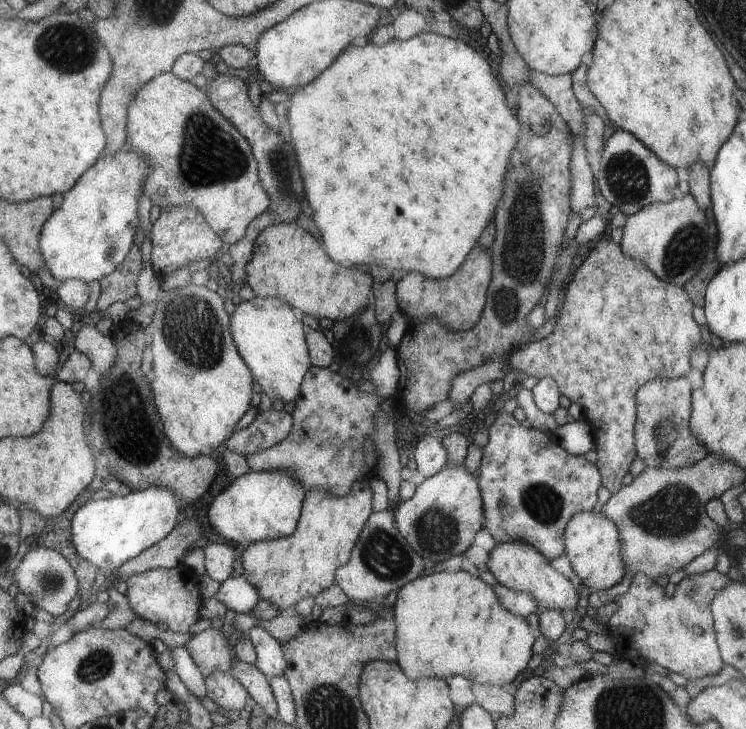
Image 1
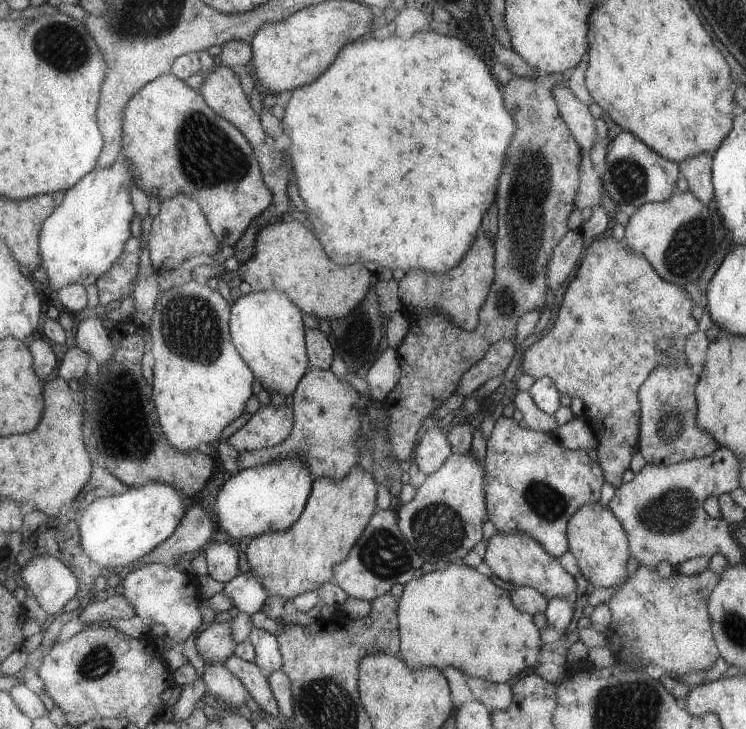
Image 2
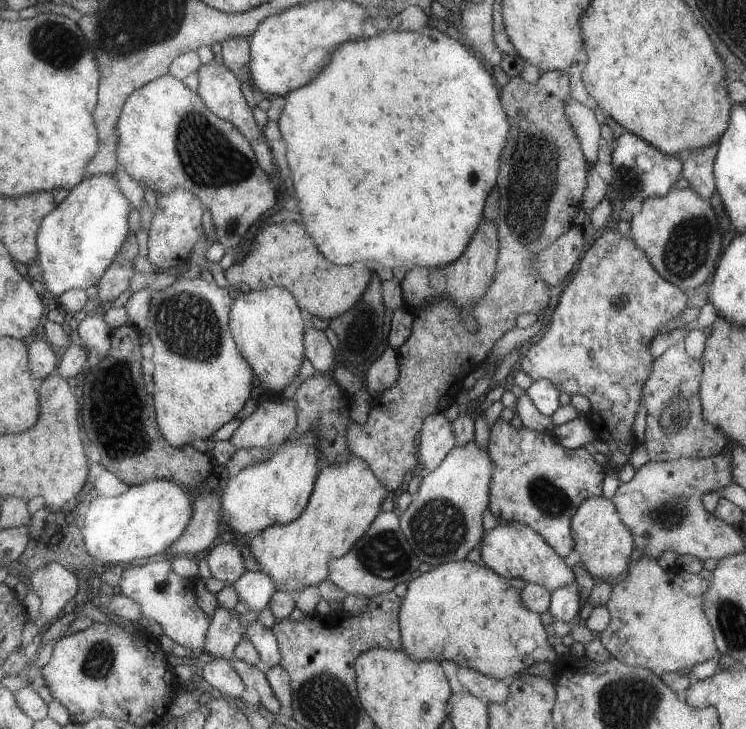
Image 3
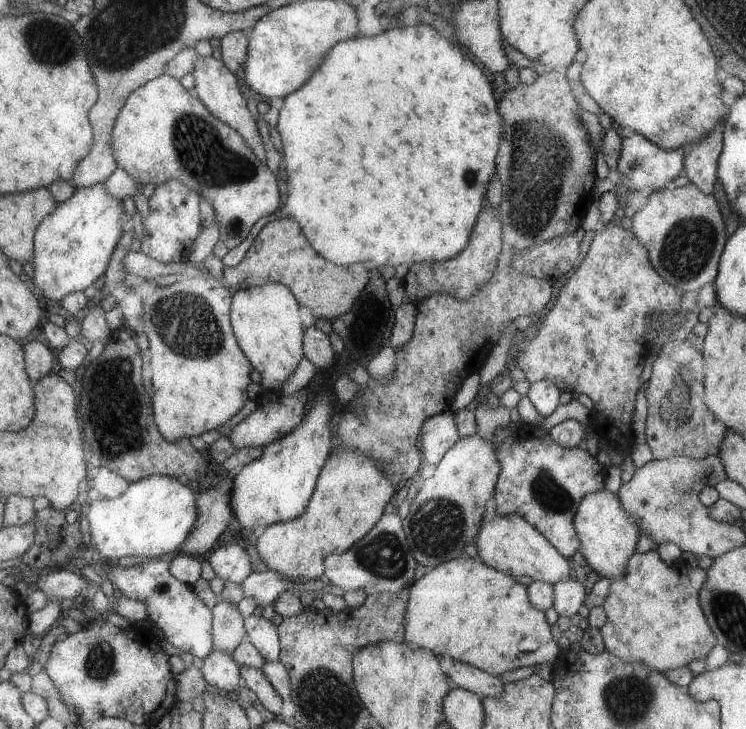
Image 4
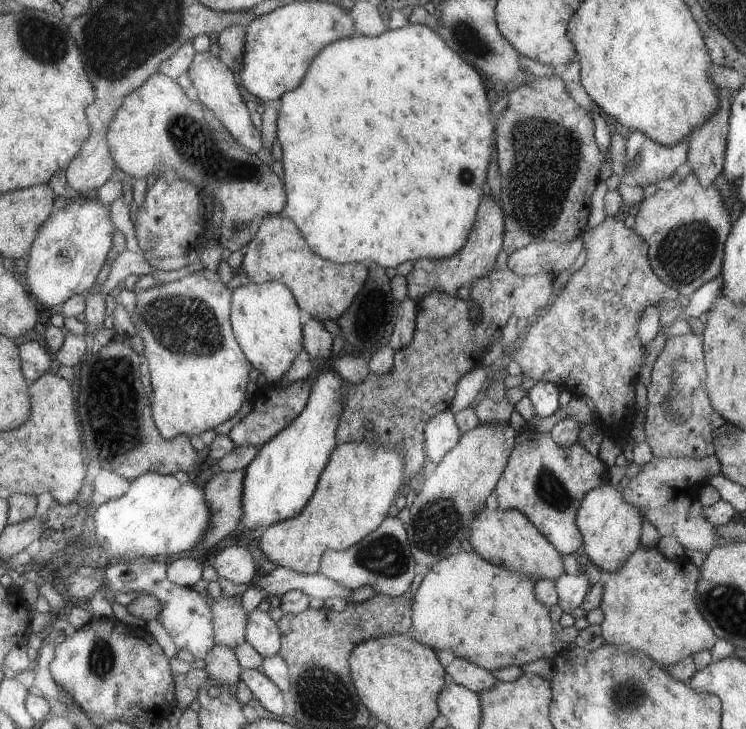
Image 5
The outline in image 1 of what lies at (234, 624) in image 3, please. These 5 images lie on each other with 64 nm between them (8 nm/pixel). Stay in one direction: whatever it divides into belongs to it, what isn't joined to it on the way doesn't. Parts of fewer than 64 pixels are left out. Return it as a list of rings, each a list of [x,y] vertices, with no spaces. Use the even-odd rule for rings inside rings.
[[[204,624],[190,640],[185,642],[189,656],[199,669],[203,679],[213,670],[228,674],[231,670],[231,648],[225,634],[214,624]]]

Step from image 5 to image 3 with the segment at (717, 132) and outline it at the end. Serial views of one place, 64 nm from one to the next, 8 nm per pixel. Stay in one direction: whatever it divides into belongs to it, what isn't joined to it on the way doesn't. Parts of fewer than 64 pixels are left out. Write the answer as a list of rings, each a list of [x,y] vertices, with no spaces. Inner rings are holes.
[[[711,144],[705,148],[695,148],[679,153],[683,162],[680,176],[687,180],[689,187],[694,188],[701,198],[709,198],[715,190],[714,158],[718,144]]]

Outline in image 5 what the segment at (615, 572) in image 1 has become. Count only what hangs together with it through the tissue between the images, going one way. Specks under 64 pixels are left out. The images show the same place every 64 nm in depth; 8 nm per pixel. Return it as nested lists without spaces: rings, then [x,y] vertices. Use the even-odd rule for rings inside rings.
[[[599,486],[591,489],[582,498],[575,518],[575,526],[582,534],[582,545],[585,546],[585,556],[599,566],[604,574],[619,570],[625,564],[626,558],[637,549],[641,530],[642,515],[639,510],[625,502],[619,488]]]

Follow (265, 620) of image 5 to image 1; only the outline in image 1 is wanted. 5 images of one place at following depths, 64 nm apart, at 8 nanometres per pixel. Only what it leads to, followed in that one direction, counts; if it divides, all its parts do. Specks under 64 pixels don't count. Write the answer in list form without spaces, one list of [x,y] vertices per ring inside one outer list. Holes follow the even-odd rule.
[[[259,627],[250,628],[246,636],[256,652],[254,665],[268,679],[281,676],[286,669],[286,658],[277,640],[265,629]]]

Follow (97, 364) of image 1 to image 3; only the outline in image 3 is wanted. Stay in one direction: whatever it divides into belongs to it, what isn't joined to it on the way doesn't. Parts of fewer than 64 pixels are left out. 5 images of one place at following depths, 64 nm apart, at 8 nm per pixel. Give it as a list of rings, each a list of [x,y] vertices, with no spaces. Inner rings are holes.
[[[89,314],[79,322],[75,342],[82,342],[87,352],[96,351],[99,358],[103,358],[110,347],[110,333],[112,330],[105,324],[103,315]]]

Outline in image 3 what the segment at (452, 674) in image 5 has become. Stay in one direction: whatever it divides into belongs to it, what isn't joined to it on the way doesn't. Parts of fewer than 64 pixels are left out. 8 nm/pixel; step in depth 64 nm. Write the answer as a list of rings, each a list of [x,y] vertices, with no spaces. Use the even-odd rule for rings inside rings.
[[[457,668],[457,680],[463,688],[473,696],[479,697],[485,703],[501,704],[509,696],[510,688],[503,681],[493,680],[489,676],[479,674],[469,668]]]

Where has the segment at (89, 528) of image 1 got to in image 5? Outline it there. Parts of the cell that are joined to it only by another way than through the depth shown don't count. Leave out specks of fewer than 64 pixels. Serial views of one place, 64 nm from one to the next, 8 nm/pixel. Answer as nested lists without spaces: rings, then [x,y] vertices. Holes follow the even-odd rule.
[[[146,472],[129,481],[128,489],[119,498],[109,499],[90,512],[92,531],[89,536],[97,540],[96,548],[103,548],[112,557],[126,556],[181,556],[191,555],[193,546],[203,538],[209,528],[209,506],[203,498],[203,489],[190,482],[179,483],[174,475]]]

